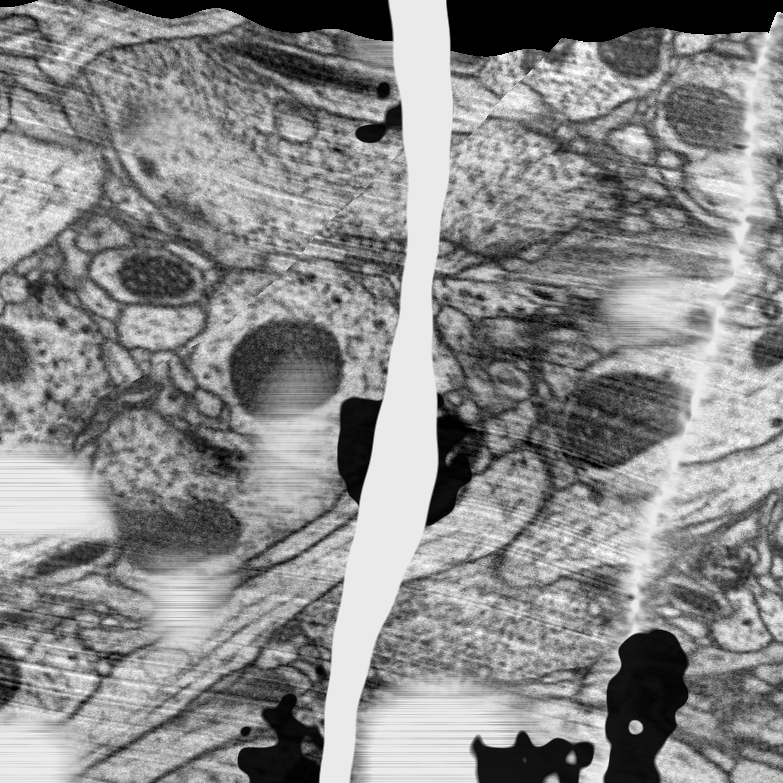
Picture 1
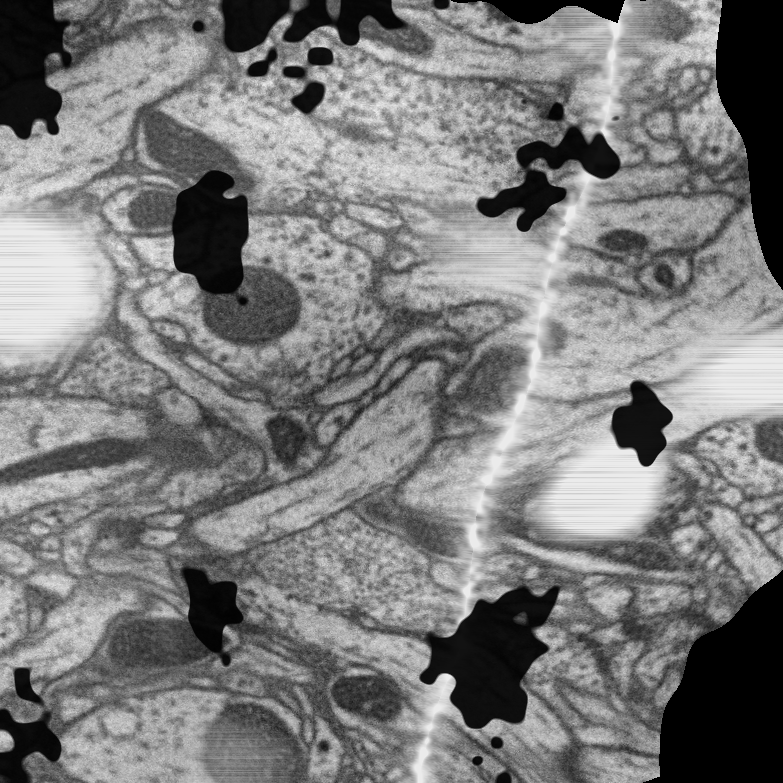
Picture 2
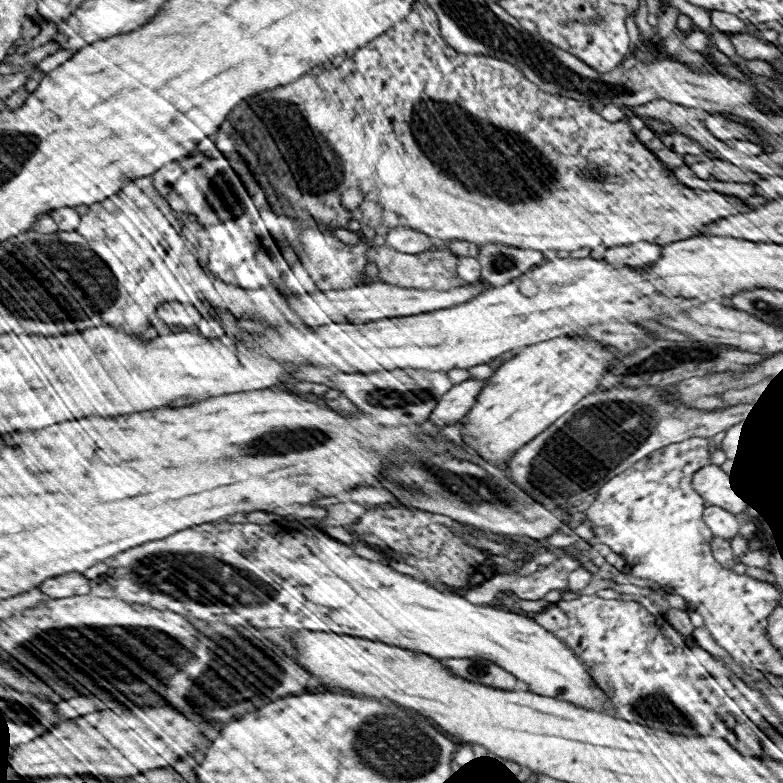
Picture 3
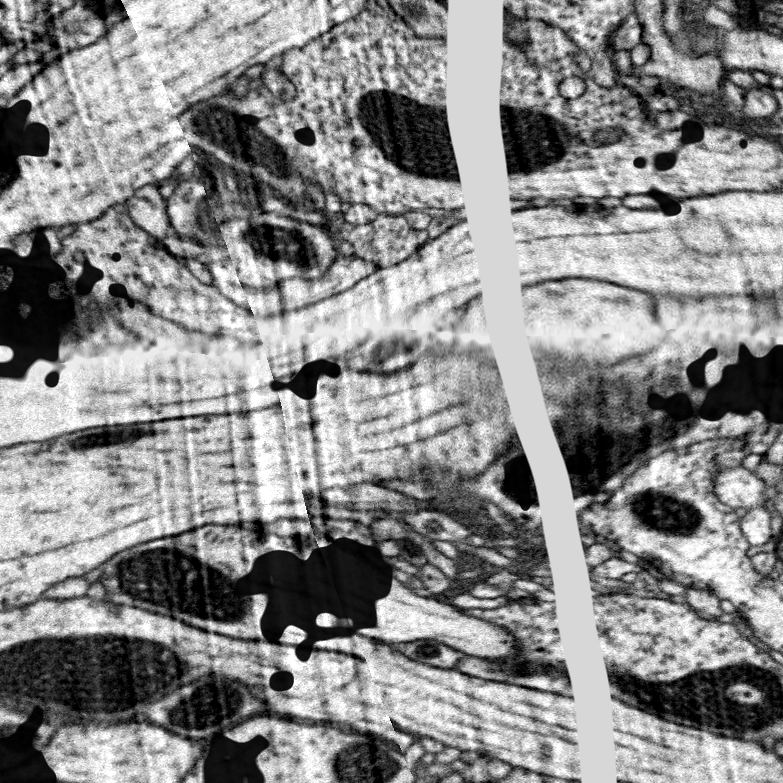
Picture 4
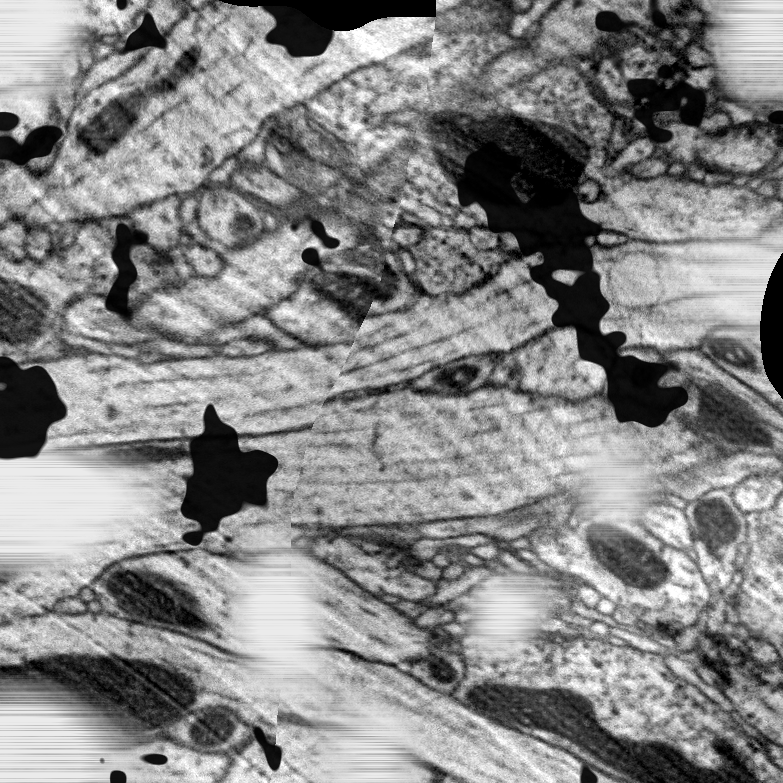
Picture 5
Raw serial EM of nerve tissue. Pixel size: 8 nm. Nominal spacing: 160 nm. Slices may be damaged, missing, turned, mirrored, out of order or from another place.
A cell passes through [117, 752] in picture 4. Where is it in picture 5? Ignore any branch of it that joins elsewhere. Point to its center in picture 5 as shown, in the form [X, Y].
[166, 774]

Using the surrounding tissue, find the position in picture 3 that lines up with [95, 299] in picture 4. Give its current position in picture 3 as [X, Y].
[102, 271]

